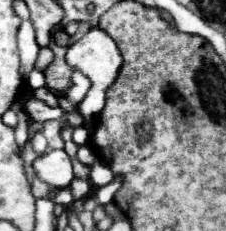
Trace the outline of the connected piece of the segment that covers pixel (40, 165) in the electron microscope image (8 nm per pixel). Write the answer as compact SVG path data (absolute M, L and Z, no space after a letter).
M57 149L57 151L51 151L51 153L41 155L33 163L33 167L35 167L39 179L41 181L47 181L55 189L69 187L71 181L75 179L71 157L65 153L65 149Z

